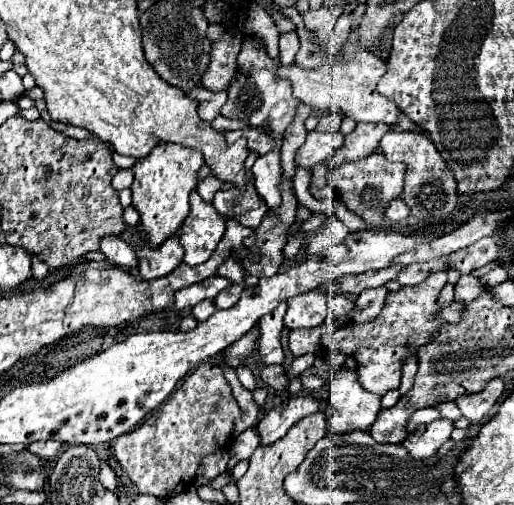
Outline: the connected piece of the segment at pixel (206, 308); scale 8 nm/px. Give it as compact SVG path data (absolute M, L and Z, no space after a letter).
M205 299L202 303L198 303L196 307L192 307L192 317L197 321L205 321L215 310L216 306L213 300Z

